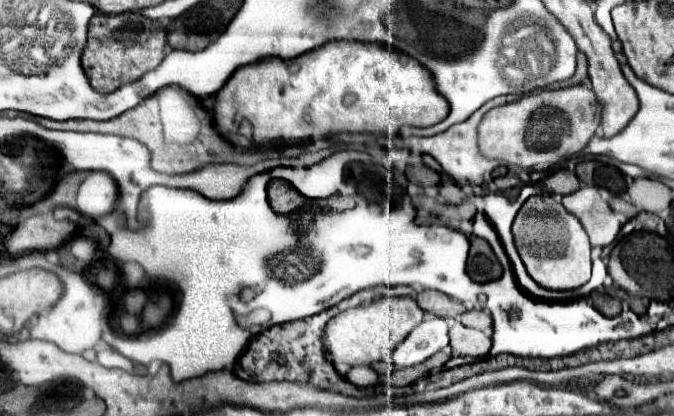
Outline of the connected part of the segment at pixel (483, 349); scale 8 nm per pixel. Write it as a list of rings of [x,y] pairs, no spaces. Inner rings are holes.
[[[456,322],[450,328],[450,346],[454,356],[472,356],[472,358],[484,358],[490,352],[492,340],[476,330],[476,328],[466,328],[464,324]]]

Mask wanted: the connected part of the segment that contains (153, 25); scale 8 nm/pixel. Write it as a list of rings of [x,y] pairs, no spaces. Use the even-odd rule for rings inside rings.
[[[136,12],[124,14],[94,14],[88,24],[88,42],[82,52],[82,70],[90,86],[100,94],[114,92],[116,88],[138,80],[154,70],[164,60],[166,30],[156,22]]]

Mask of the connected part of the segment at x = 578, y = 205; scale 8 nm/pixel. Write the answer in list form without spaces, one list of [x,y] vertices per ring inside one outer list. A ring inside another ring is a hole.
[[[582,186],[574,194],[564,196],[562,204],[582,222],[592,246],[604,248],[618,238],[622,222],[614,216],[612,208],[600,196],[596,186]]]

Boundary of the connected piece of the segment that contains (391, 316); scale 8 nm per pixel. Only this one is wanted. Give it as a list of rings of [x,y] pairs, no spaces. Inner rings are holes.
[[[386,296],[374,300],[370,304],[362,304],[350,308],[338,316],[334,316],[324,332],[324,346],[328,350],[328,358],[334,364],[362,366],[378,360],[390,360],[394,348],[422,322],[422,310],[410,296]]]

